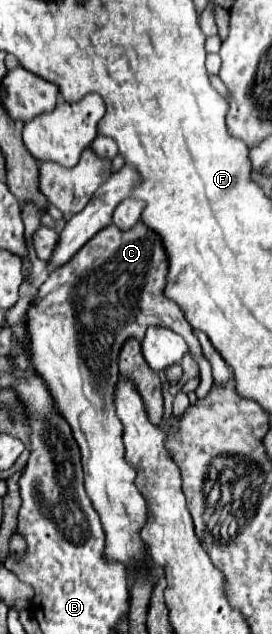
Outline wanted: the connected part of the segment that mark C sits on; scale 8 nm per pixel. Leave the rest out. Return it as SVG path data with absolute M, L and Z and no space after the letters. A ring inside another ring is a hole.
M138 223L130 231L120 231L116 225L108 225L100 233L96 233L68 263L64 263L60 269L50 273L46 283L40 287L36 303L26 313L32 365L48 383L48 389L56 401L56 407L58 407L60 415L70 423L72 435L82 451L84 485L86 485L86 493L88 493L94 509L98 511L98 515L102 519L102 527L106 533L106 557L112 561L122 561L128 569L128 575L136 561L146 561L144 543L138 535L138 531L146 523L146 501L132 483L136 473L124 459L122 423L116 417L116 407L114 407L114 391L116 391L116 383L120 377L118 375L118 353L120 353L124 341L128 341L128 339L134 337L134 339L142 341L144 333L150 325L168 327L174 333L184 337L184 341L188 343L190 355L194 357L194 361L200 367L200 385L196 389L196 395L198 397L208 395L212 381L214 381L210 361L202 355L202 345L196 339L190 323L184 319L180 307L174 301L170 301L168 297L164 297L166 273L168 273L166 253L160 243L160 237L154 231L146 229L142 223ZM104 279L110 279L110 281L106 281L106 289L108 289L108 283L114 285L114 289L118 289L118 299L114 305L110 303L110 307L104 307L104 303L102 303L102 307L98 305L98 313L88 315L86 297L94 297L94 293L98 295Z

